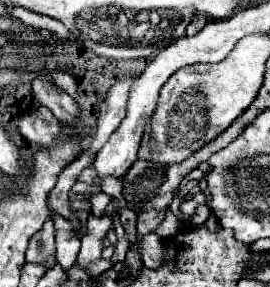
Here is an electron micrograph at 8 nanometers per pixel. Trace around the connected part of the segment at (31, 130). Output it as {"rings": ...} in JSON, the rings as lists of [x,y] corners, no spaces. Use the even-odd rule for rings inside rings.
{"rings":[[[38,107],[34,111],[20,115],[16,119],[16,127],[26,141],[38,143],[42,147],[52,145],[62,133],[58,119],[46,107]]]}

